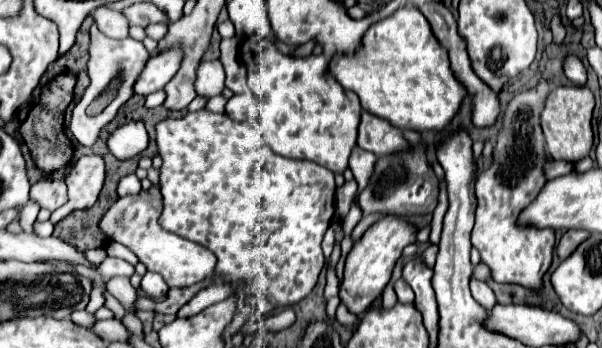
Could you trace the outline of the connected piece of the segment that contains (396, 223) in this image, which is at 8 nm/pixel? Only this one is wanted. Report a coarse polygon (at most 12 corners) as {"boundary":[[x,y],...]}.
{"boundary":[[398,216],[354,242],[340,302],[362,314],[384,292],[416,230]]}

